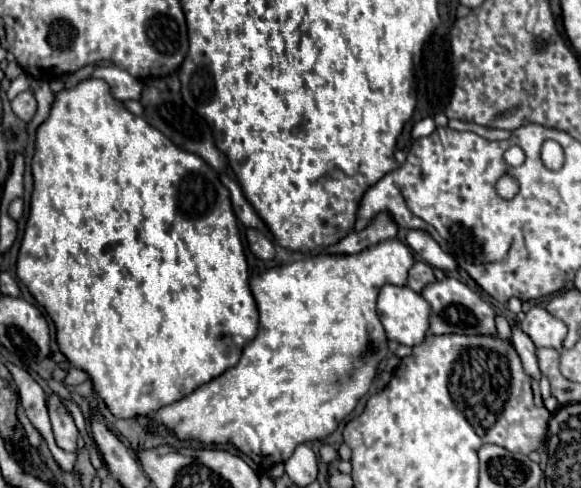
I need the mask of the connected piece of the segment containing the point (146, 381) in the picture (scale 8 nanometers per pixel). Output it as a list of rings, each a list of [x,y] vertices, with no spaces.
[[[85,79],[73,89],[65,89],[55,95],[49,119],[37,129],[33,181],[35,187],[31,195],[31,215],[27,219],[17,257],[17,277],[27,285],[29,293],[55,323],[59,351],[69,359],[71,365],[83,369],[89,375],[97,397],[105,403],[113,417],[133,419],[139,415],[151,415],[161,407],[187,397],[197,387],[219,377],[239,361],[241,349],[249,345],[257,333],[259,315],[247,283],[249,273],[237,219],[229,201],[229,191],[225,185],[221,185],[217,173],[205,165],[205,161],[201,161],[201,157],[185,153],[161,131],[153,129],[143,117],[129,113],[121,101],[113,99],[105,81]]]

